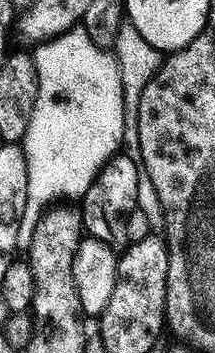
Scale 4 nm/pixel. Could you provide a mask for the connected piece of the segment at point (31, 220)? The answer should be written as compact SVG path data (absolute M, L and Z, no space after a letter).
M67 31L60 34L62 41L55 37L43 41L33 50L36 75L42 73L42 83L38 86L36 103L28 123L24 138L27 159L27 203L19 223L18 240L29 243L33 239L34 228L48 207L61 202L61 197L81 199L96 175L122 149L124 135L124 91L120 83L120 67L113 52L96 47L86 33Z

